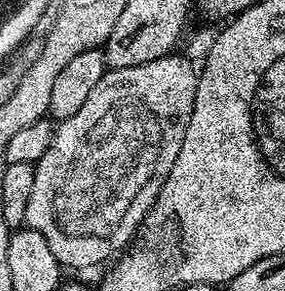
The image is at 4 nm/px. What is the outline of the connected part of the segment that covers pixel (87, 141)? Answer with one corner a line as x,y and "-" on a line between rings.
177,57
151,60
135,68
106,69
103,80
95,84
83,108
79,108
75,116
56,123
57,131
49,147
42,152
41,159
36,159
35,185
27,200
25,226
47,239
61,267
85,270
120,255
139,229
136,221
125,221
132,214
140,215
157,201
171,172
171,164
175,164
175,156
179,156
179,148
183,148
183,136
197,95
198,71
195,66
193,70
187,59

